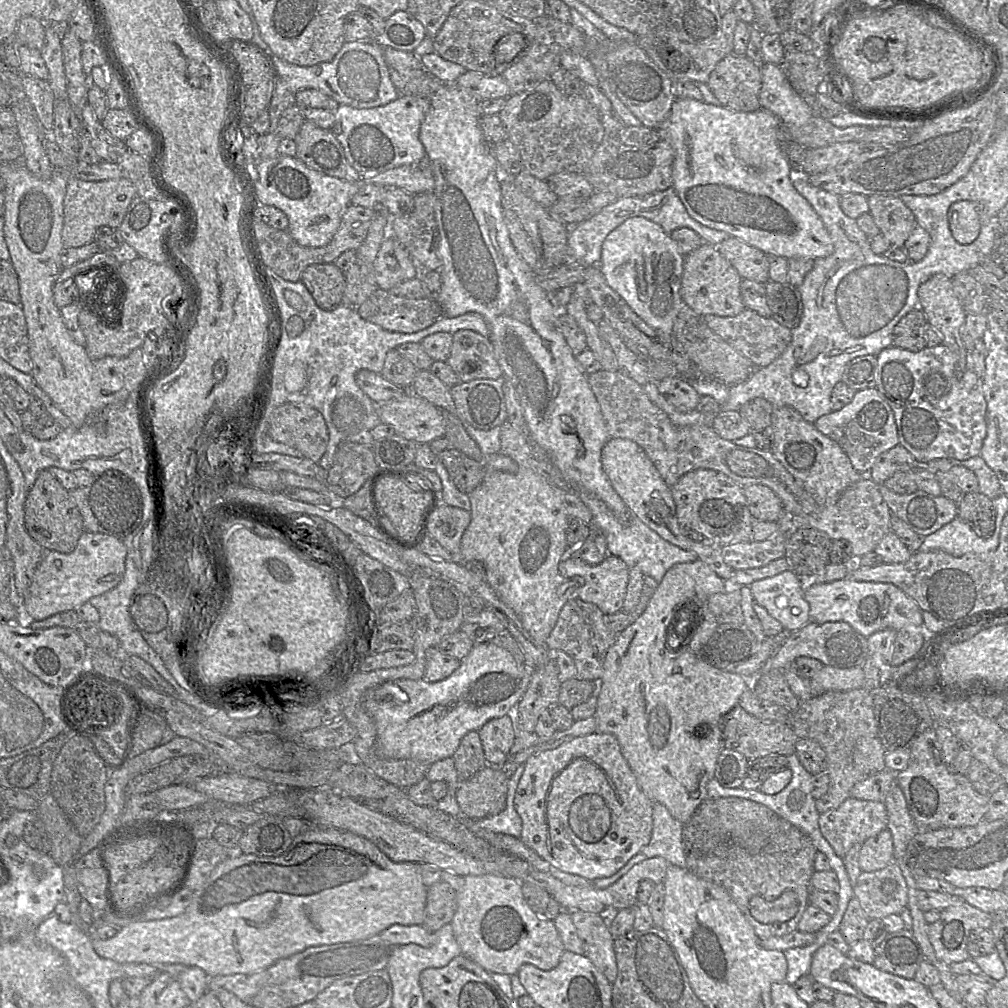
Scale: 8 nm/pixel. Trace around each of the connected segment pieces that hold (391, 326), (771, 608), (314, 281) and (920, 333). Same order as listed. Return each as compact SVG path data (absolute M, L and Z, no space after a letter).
M377 288L357 307L359 315L391 332L414 333L431 326L441 315L436 299L411 299Z
M792 569L749 585L753 599L778 620L786 632L800 629L810 619L810 606L804 596L807 581Z
M334 263L308 266L302 272L300 281L323 310L334 310L343 302L345 276Z
M920 308L904 315L892 331L893 345L911 352L918 352L926 345L928 321Z

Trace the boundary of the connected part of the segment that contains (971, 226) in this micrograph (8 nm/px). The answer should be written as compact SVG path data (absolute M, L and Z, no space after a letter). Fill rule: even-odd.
M960 200L948 210L949 227L953 237L961 244L970 244L982 227L983 205L978 201Z

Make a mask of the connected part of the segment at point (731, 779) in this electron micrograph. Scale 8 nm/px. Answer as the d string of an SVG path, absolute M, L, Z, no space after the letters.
M724 747L719 753L715 779L726 788L742 787L742 782L747 775L748 759L741 753Z

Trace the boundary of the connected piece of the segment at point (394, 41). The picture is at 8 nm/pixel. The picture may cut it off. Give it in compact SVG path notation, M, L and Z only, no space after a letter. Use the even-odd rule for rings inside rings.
M398 11L385 20L385 29L370 42L383 48L414 52L427 36L424 26L409 12Z

